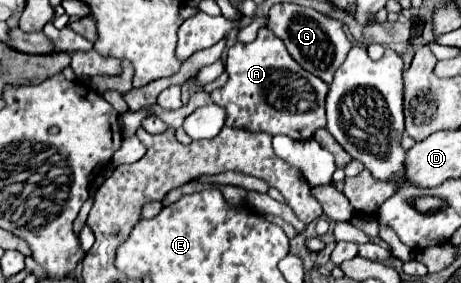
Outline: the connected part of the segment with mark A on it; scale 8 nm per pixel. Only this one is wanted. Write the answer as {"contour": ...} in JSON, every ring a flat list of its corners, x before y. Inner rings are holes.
{"contour":[[266,25,260,27,258,37,250,43,236,43,228,49,226,61,228,81,224,87,204,93,198,91,190,97,188,105,178,111,164,111,158,105,144,107,140,111,126,111,120,115,120,129,126,137,132,137,142,121,150,115,160,117,170,127,180,127,182,119,190,115,190,111,202,105,218,105,226,111,226,125,230,127,246,127,250,131,266,131,270,135,286,135,296,141,310,139,318,127,326,125,324,99,328,93,328,85,316,75,302,69,292,55,286,51,282,39,278,39]]}

